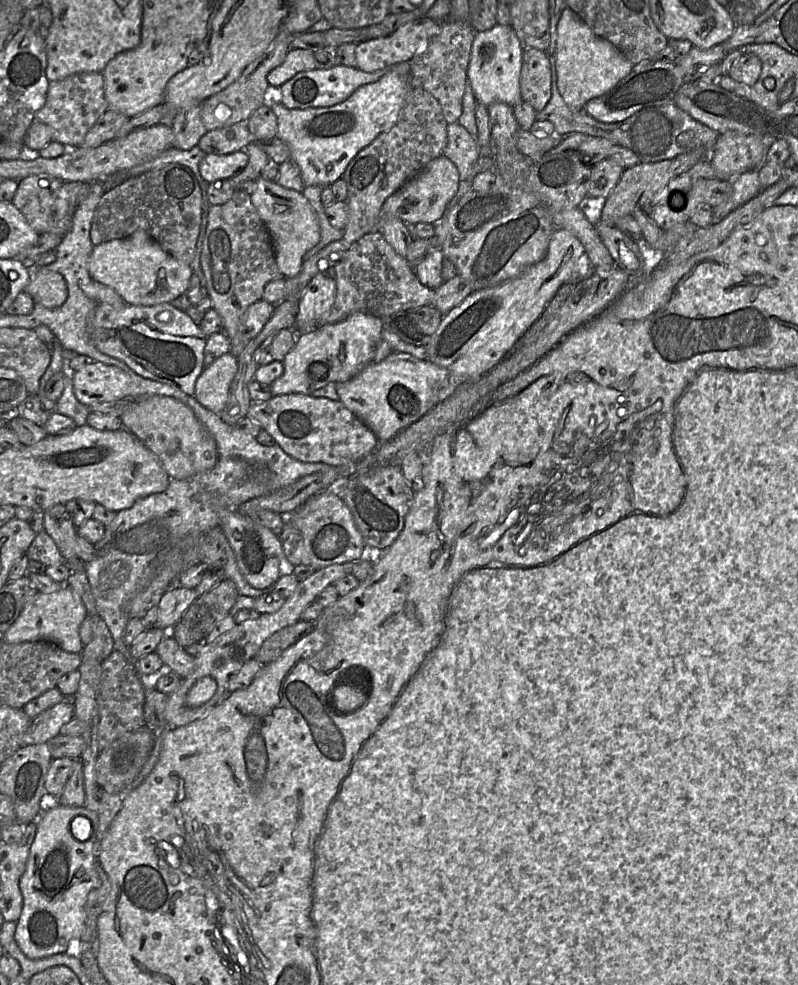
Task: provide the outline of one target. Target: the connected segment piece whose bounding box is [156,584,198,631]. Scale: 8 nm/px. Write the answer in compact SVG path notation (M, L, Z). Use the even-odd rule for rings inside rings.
M174 584L160 599L156 626L169 631L182 617L185 611L198 598L195 589Z

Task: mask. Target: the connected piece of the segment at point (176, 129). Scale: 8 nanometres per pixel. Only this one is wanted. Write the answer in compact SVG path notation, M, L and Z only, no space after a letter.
M201 105L179 111L172 120L173 147L190 150L207 130L201 121Z

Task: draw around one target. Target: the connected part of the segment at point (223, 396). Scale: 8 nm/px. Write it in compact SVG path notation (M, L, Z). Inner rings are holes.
M227 353L215 358L198 377L194 398L207 410L219 414L228 402L237 369L238 357Z

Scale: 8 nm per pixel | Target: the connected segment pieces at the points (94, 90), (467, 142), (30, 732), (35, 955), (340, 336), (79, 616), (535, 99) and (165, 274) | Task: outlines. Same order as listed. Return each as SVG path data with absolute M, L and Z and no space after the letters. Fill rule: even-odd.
M99 72L78 73L56 82L49 82L45 104L35 118L51 128L52 140L67 149L81 146L85 136L108 109L104 80Z
M459 123L447 124L447 139L443 155L456 165L461 180L471 180L480 157L476 139Z
M72 699L45 710L31 720L31 725L22 738L22 746L48 743L60 734L61 728L73 717Z
M54 805L42 810L37 819L36 836L31 845L26 869L20 878L19 886L23 895L23 909L17 921L15 940L22 952L30 959L40 959L55 954L74 954L79 950L80 936L87 922L85 905L88 894L101 886L100 864L98 862L99 840L96 837L98 816L85 806L67 807ZM82 816L92 823L92 836L85 841L78 840L71 831L71 822Z
M356 312L346 319L334 324L324 324L316 329L298 334L294 347L285 356L283 373L270 386L273 396L302 393L311 393L329 383L345 382L359 374L369 365L375 356L376 347L382 339L383 321L381 318L364 312Z
M62 585L55 592L38 592L30 599L11 627L2 634L2 641L10 644L28 641L49 641L67 652L81 654L84 645L79 630L86 618L87 611L81 598L68 586Z
M523 50L523 63L520 73L520 90L523 101L529 103L536 112L542 111L551 98L551 69L547 54L543 50Z
M145 231L94 246L88 260L90 277L112 288L127 305L155 306L170 303L189 288L193 270L168 253Z

